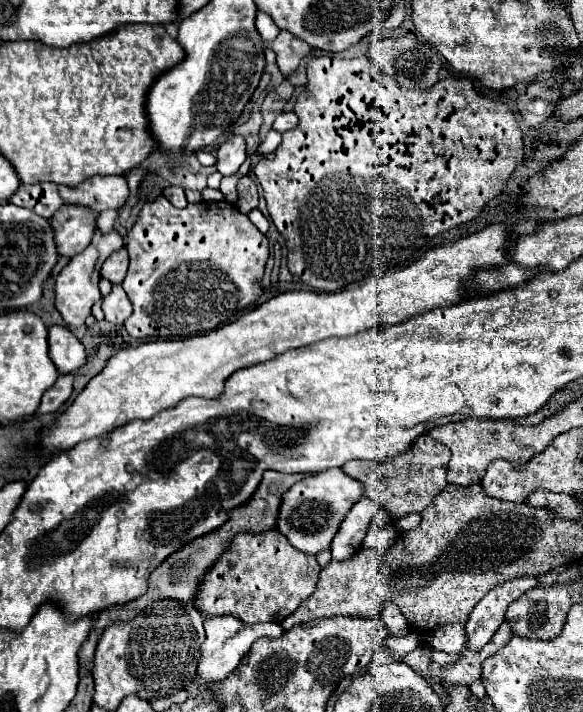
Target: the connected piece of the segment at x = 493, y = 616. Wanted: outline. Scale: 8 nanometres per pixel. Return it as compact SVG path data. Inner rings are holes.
M518 576L512 580L502 582L494 590L490 590L470 614L466 622L466 634L470 650L480 650L484 644L490 642L498 626L504 622L504 614L510 602L518 600L520 594L538 586L536 576Z

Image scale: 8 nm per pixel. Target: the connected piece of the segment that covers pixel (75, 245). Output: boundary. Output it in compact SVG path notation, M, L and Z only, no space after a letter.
M62 206L50 218L50 226L54 226L58 254L72 258L90 244L96 220L94 212L84 206Z

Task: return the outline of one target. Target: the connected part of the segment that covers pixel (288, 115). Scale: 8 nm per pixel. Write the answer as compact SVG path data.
M282 112L274 122L274 130L286 132L286 130L292 130L296 124L298 124L298 116L294 112Z

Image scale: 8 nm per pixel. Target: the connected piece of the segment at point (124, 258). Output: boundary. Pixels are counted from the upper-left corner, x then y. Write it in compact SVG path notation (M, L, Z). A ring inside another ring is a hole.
M120 248L106 258L102 266L102 278L110 280L112 284L122 284L126 270L128 270L128 252L126 248Z

